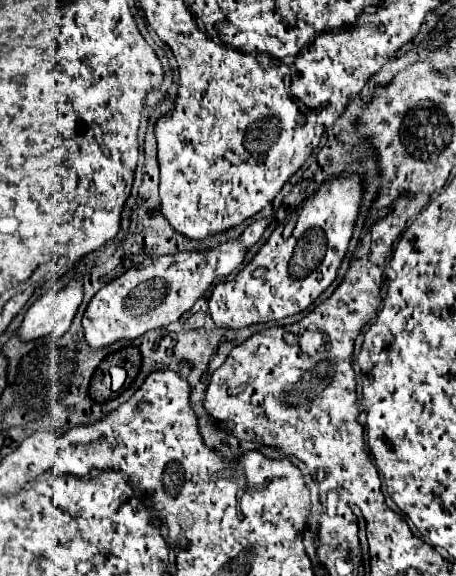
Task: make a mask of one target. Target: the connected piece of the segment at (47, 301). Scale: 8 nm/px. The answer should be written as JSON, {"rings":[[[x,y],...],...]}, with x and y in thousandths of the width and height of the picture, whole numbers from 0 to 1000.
{"rings":[[[156,490],[143,503],[103,505],[55,542],[42,566],[42,590],[103,587],[129,559],[156,563],[178,521],[182,500],[173,490]]]}

